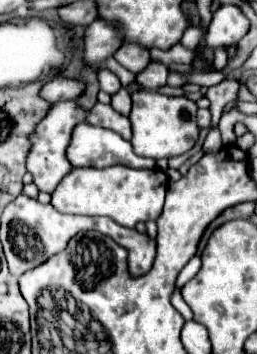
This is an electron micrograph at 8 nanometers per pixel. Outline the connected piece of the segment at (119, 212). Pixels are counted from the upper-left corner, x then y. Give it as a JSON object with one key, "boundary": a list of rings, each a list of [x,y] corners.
{"boundary":[[[128,166],[108,168],[74,168],[62,178],[52,192],[52,206],[64,214],[80,216],[106,216],[124,228],[134,228],[138,222],[156,220],[164,206],[168,178],[160,168],[136,170]]]}

